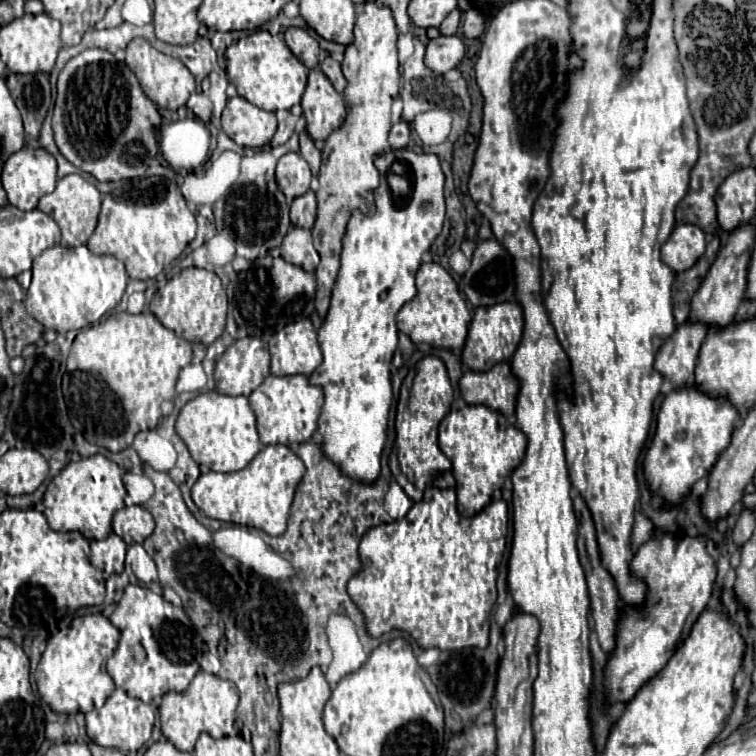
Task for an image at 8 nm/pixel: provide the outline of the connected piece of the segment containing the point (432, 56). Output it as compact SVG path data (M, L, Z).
M437 37L437 39L431 39L427 43L427 53L425 53L425 65L443 75L447 73L449 69L455 69L459 65L459 61L463 59L465 55L465 45L459 37Z

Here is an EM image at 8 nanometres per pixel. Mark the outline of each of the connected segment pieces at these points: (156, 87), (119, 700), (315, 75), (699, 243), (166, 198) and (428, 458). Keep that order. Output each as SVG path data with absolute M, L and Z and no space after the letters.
M137 37L127 45L127 67L137 75L141 89L145 91L145 95L157 103L159 107L165 107L169 111L177 111L179 107L183 107L189 99L189 95L195 91L195 79L191 75L191 71L175 57L163 55L157 49L153 49L149 45L147 39Z
M117 689L101 709L97 711L93 709L91 713L85 715L86 733L89 735L89 740L101 747L115 747L123 753L129 753L129 751L135 753L143 743L149 741L153 721L155 721L153 707L139 699L129 697L123 689Z
M309 71L309 83L301 99L303 117L307 119L307 133L311 139L325 141L345 121L343 97L333 89L321 71Z
M681 223L675 225L669 239L663 243L661 259L673 271L685 271L693 267L693 263L703 255L703 251L705 251L705 235L701 227Z
M143 177L103 195L99 223L95 233L87 241L87 247L93 253L113 255L119 261L123 261L127 267L127 275L131 279L153 279L163 271L165 265L169 265L183 253L183 249L195 239L195 233L197 233L195 215L189 211L177 183L165 177Z
M425 357L417 363L417 375L411 387L411 399L401 419L397 421L397 437L393 451L389 455L389 469L395 481L403 487L409 499L419 503L423 499L423 491L435 473L443 473L451 469L451 461L443 455L437 443L437 429L441 419L449 413L453 401L453 387L447 377L447 369L441 359Z

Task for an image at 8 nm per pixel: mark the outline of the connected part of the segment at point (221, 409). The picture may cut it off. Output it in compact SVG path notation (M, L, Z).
M217 391L201 393L181 409L175 429L189 447L195 463L205 465L211 471L221 471L221 473L241 471L265 447L257 435L255 413L249 405L249 399L243 395L231 397L231 395L221 395Z

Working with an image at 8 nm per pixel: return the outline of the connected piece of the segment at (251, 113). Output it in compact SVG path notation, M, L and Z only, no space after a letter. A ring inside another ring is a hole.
M235 95L223 109L221 125L225 135L239 147L259 149L273 139L277 131L277 117L275 113L263 111L247 99Z

